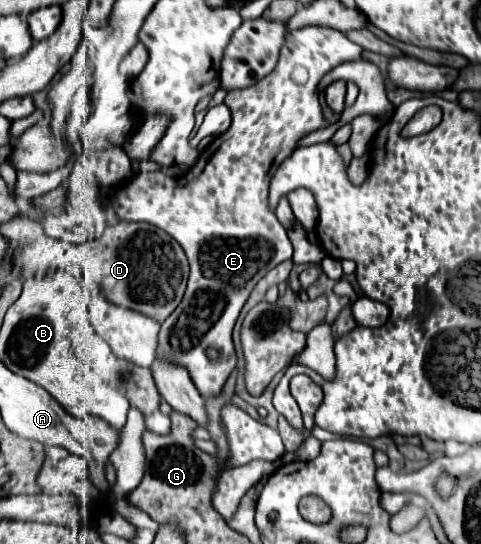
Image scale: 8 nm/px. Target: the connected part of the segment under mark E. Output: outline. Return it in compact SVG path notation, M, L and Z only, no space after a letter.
M306 26L294 30L286 36L286 44L280 50L280 60L270 72L256 84L230 90L224 98L224 104L232 112L230 128L214 138L214 142L200 154L198 162L182 176L170 178L162 172L138 172L112 200L114 212L120 220L130 222L148 222L168 232L184 250L190 276L186 284L186 292L178 308L162 322L158 334L158 352L168 360L174 360L188 368L192 382L202 392L202 396L214 396L222 390L228 374L236 366L236 352L232 344L232 328L234 322L248 300L250 290L256 282L280 262L292 258L292 244L286 234L286 228L278 222L274 212L268 208L270 174L276 172L282 160L286 160L300 144L300 140L316 130L330 126L330 122L322 114L322 106L318 100L318 84L320 80L338 64L358 60L362 48L350 42L344 32L332 28Z

